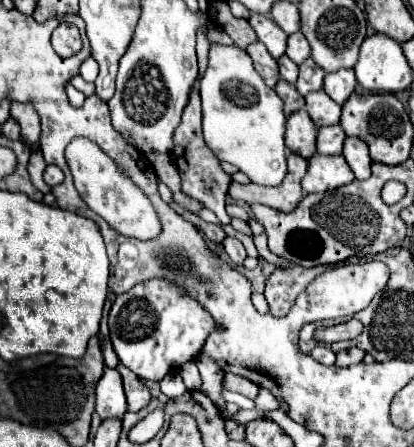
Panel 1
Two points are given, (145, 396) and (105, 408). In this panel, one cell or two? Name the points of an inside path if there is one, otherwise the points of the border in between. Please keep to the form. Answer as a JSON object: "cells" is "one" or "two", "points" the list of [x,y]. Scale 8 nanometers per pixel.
{"cells":"two","points":[[116,368],[117,371],[119,371],[119,373],[122,375],[122,382],[124,385],[124,392],[126,395],[127,402],[127,412]]}

